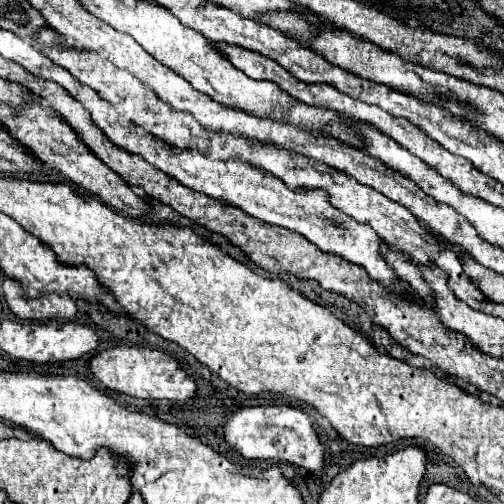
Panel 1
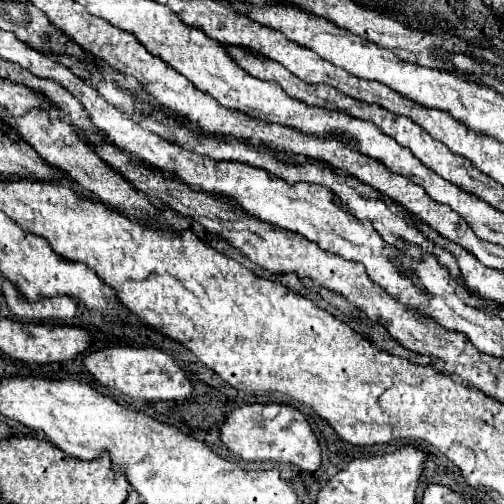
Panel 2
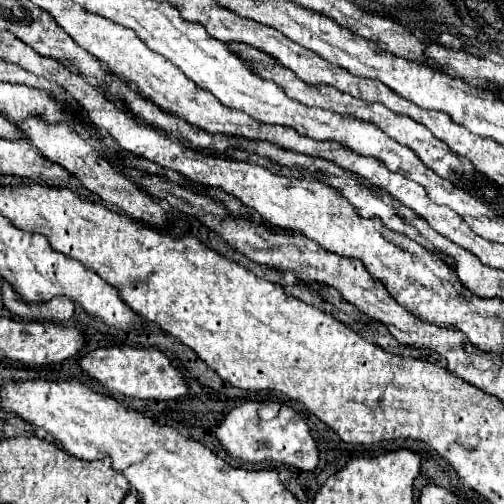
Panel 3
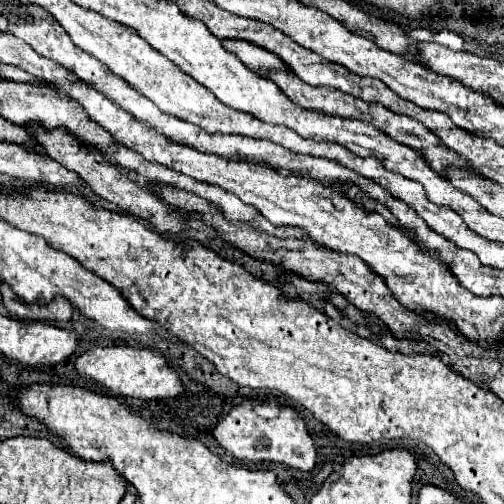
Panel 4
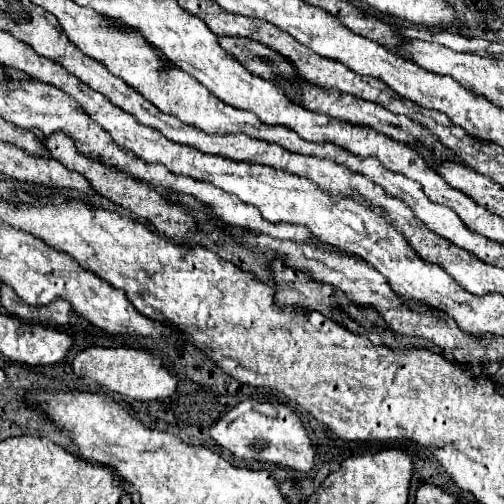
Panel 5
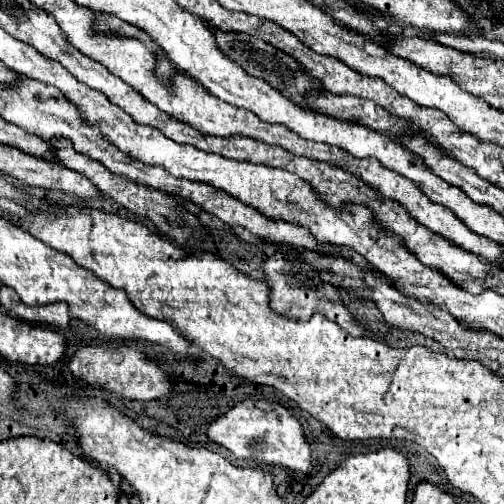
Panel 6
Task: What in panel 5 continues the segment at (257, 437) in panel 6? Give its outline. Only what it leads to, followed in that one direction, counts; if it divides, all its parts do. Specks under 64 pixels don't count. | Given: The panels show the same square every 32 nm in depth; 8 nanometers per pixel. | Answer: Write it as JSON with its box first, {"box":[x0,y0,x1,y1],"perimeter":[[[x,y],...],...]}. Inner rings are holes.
{"box":[209,400,314,472],"perimeter":[[[244,400],[234,406],[226,418],[220,418],[213,424],[209,433],[218,444],[230,444],[230,452],[234,452],[234,456],[240,460],[274,462],[300,472],[308,472],[314,466],[312,440],[308,438],[302,420],[288,406],[280,406],[276,418],[268,418],[254,410],[252,400]]]}

